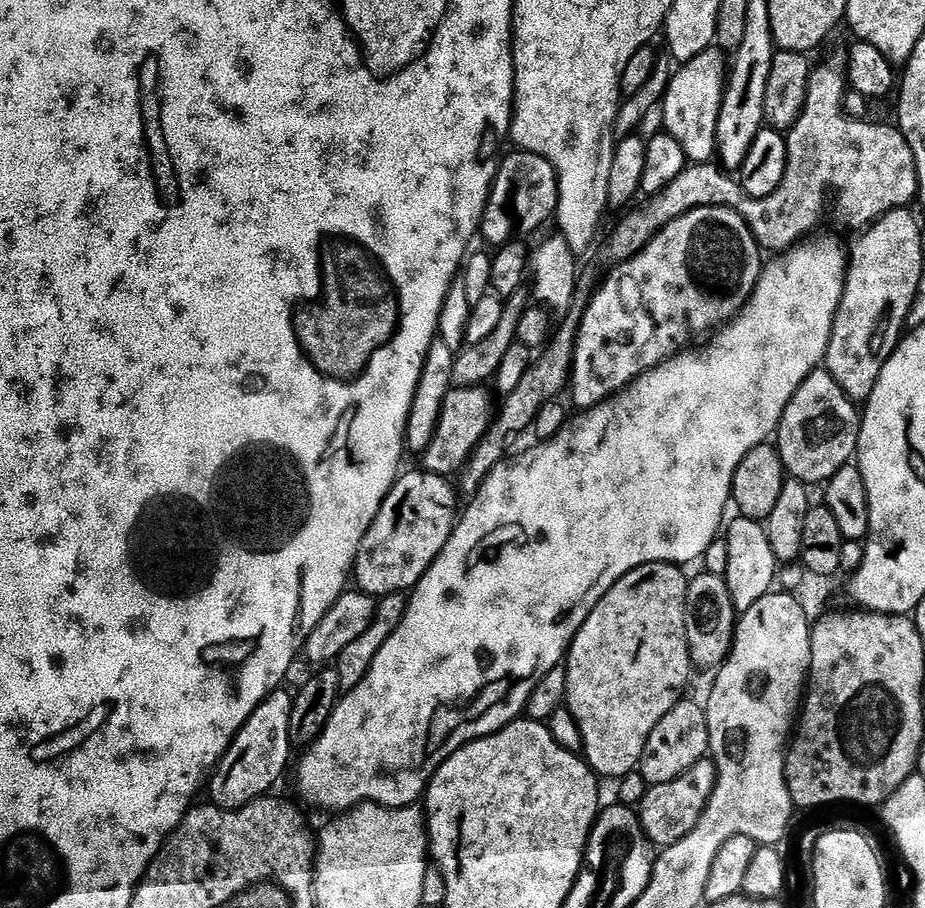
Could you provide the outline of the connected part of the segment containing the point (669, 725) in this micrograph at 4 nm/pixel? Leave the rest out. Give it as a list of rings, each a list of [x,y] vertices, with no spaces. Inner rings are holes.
[[[681,699],[680,703],[674,706],[674,710],[670,710],[670,714],[666,714],[666,718],[662,718],[662,722],[658,722],[658,726],[650,734],[644,759],[638,765],[639,775],[644,775],[645,785],[674,782],[709,755],[707,714],[700,704],[698,706],[688,699]]]

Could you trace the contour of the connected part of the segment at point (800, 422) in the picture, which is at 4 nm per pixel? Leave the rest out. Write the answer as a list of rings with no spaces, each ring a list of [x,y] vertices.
[[[827,370],[813,372],[780,419],[778,447],[787,475],[805,486],[827,485],[838,470],[853,463],[860,446],[861,427],[862,416],[857,405],[843,392],[831,373]]]

